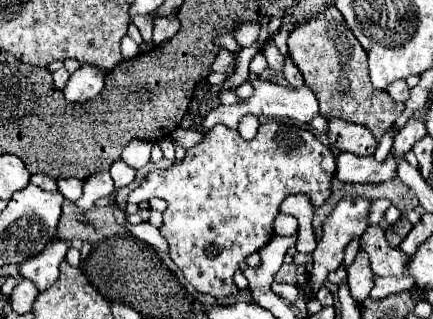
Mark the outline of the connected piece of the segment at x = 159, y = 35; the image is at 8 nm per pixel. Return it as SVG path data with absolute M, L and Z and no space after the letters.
M156 18L154 20L154 44L162 44L172 38L180 28L178 18Z

